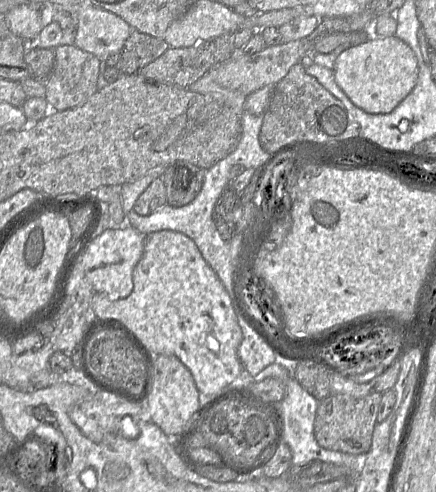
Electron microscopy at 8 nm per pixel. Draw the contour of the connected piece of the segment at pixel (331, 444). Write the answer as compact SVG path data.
M373 393L362 398L342 394L330 394L318 400L314 420L314 436L317 443L326 449L349 454L366 454L372 443L372 434L377 424L377 413L382 393Z

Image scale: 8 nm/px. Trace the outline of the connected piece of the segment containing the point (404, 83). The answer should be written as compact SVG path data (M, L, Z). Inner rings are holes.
M395 35L371 38L345 49L333 66L336 84L351 102L369 114L388 114L413 90L418 63L412 49Z

